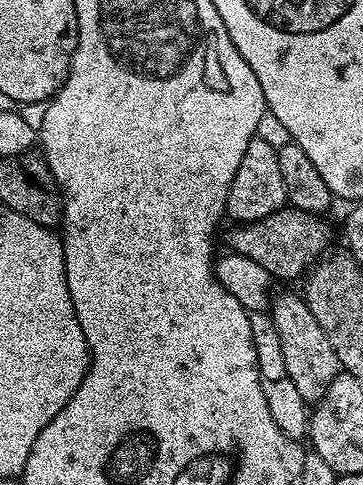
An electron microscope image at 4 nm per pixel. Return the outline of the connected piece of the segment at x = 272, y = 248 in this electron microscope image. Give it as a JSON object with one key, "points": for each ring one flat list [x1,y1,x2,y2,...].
{"points":[[291,208,275,210,273,214,257,222,233,225,233,230,228,234,227,249,233,254,250,257,273,279,299,279,329,249,328,241,332,238,332,230,324,221,319,214,307,214]]}

